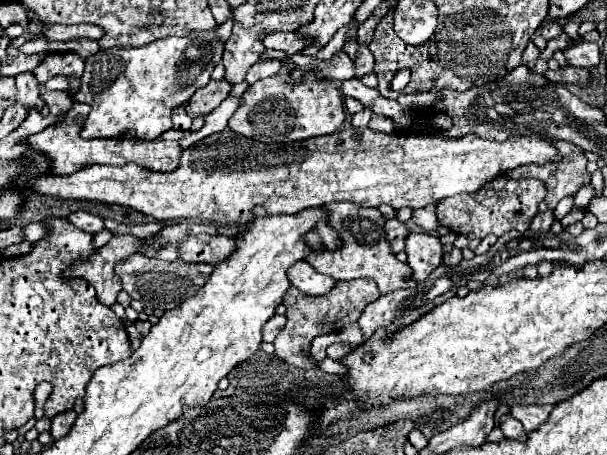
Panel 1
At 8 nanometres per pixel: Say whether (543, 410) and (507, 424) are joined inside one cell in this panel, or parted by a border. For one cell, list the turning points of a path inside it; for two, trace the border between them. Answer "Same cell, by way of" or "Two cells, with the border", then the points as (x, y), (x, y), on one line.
Two cells, with the border (510, 413), (524, 426), (524, 429), (528, 434)

